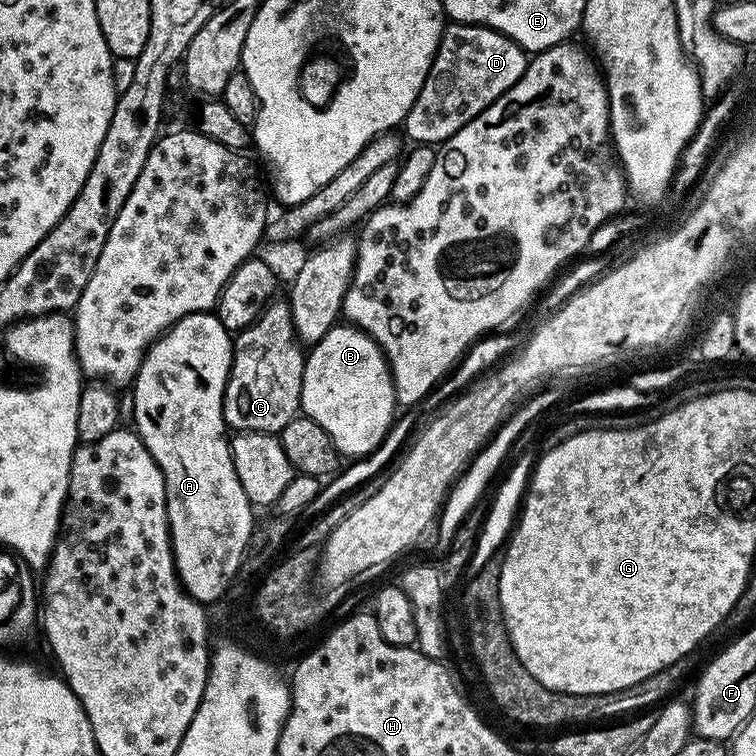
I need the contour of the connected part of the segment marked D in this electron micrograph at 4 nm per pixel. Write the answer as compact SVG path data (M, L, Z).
M449 23L445 27L440 45L436 51L434 62L430 66L430 74L426 74L426 82L414 102L414 106L406 114L402 125L405 137L416 140L417 145L431 144L439 146L449 140L462 126L469 124L475 116L482 114L495 102L510 86L514 86L528 69L530 56L523 48L516 45L508 36L503 36L498 30L487 28L485 24L457 24Z

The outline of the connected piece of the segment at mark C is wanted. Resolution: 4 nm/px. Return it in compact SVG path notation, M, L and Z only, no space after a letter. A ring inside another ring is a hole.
M273 299L253 324L234 336L232 369L224 391L224 423L236 432L279 434L301 411L306 352L292 321L291 303L280 299Z

